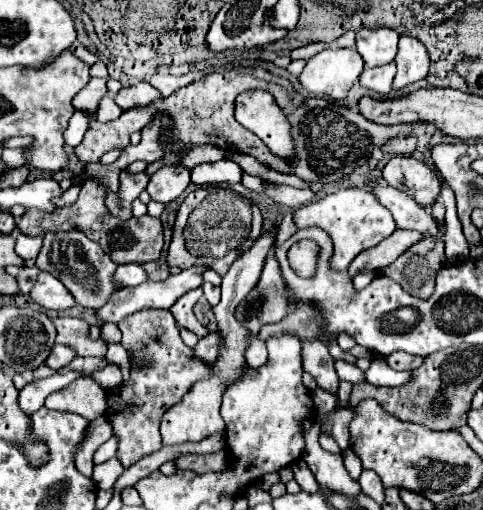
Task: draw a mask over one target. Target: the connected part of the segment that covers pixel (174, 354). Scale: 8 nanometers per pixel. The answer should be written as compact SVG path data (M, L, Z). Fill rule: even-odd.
M140 310L120 320L118 326L122 330L122 346L130 352L132 372L130 382L122 384L120 390L108 398L108 418L114 434L120 438L118 458L124 468L128 468L162 448L158 430L162 414L178 404L198 380L212 376L212 364L204 364L204 360L196 358L194 350L182 342L178 324L168 310ZM142 358L144 366L138 368L138 360Z

